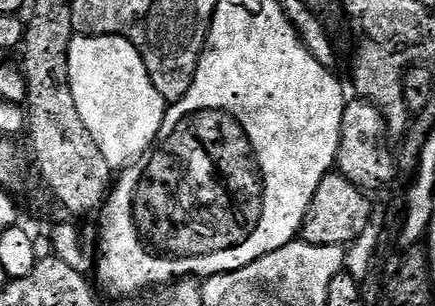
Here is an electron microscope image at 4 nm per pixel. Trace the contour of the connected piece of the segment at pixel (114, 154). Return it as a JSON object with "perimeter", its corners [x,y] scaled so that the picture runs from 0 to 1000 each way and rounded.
{"perimeter":[[[172,114],[156,163],[156,242],[166,281],[166,320],[175,320],[175,359],[184,359],[184,386],[193,412],[202,412],[239,464],[244,513],[264,552],[278,556],[308,533],[331,507],[354,467],[359,438],[368,438],[368,412],[382,382],[386,350],[382,327],[359,294],[349,255],[340,242],[340,216],[331,216],[331,190],[303,137],[283,118],[182,118]]]}

